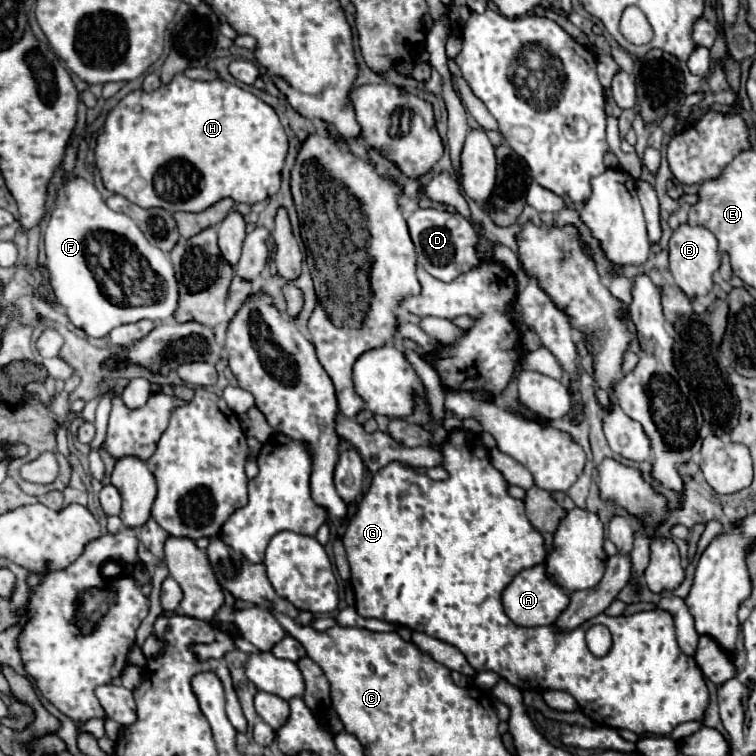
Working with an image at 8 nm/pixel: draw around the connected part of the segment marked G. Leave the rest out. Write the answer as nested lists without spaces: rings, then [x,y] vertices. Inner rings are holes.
[[[459,429],[457,433],[453,433],[453,435],[447,437],[447,441],[441,445],[441,451],[443,451],[443,467],[449,471],[449,479],[445,479],[445,481],[433,481],[433,479],[429,479],[425,475],[419,475],[413,467],[409,467],[409,465],[401,463],[401,461],[393,461],[393,463],[389,463],[387,467],[379,469],[373,475],[367,493],[361,497],[361,501],[357,505],[357,513],[351,519],[351,523],[349,523],[349,527],[347,527],[345,535],[343,535],[343,545],[345,545],[347,559],[349,559],[349,565],[351,565],[351,585],[353,585],[353,591],[355,591],[355,599],[359,599],[359,615],[361,617],[373,617],[373,619],[391,621],[391,623],[397,623],[397,625],[405,625],[405,627],[409,627],[413,631],[423,631],[423,633],[427,633],[427,635],[431,635],[435,639],[441,639],[441,641],[457,647],[477,671],[495,671],[499,677],[507,679],[511,685],[517,685],[521,691],[527,691],[527,689],[535,689],[535,691],[547,691],[547,689],[569,691],[577,699],[581,711],[589,719],[593,719],[595,723],[605,725],[605,727],[629,729],[629,731],[633,731],[637,735],[649,735],[649,733],[651,735],[669,735],[679,723],[701,719],[703,713],[705,713],[705,707],[709,703],[709,691],[707,691],[705,677],[703,677],[697,661],[693,657],[685,655],[679,649],[679,645],[677,645],[675,625],[673,625],[671,613],[667,613],[663,609],[641,611],[641,613],[635,613],[635,615],[629,615],[629,617],[625,617],[625,615],[621,615],[621,617],[609,617],[609,615],[601,613],[601,615],[585,621],[583,625],[579,625],[577,629],[573,629],[569,633],[559,633],[555,627],[519,627],[519,625],[515,625],[503,613],[503,605],[501,605],[501,593],[503,593],[503,589],[511,583],[511,579],[519,571],[543,563],[543,559],[545,559],[543,537],[531,527],[529,519],[525,517],[523,501],[513,499],[507,493],[509,483],[491,465],[489,453],[483,447],[483,443],[481,443],[481,439],[479,439],[477,433]],[[597,623],[607,625],[609,631],[611,631],[611,635],[613,635],[613,647],[611,647],[609,655],[605,655],[605,657],[595,657],[589,651],[587,643],[585,643],[587,629],[593,627],[593,625],[597,625]]]

